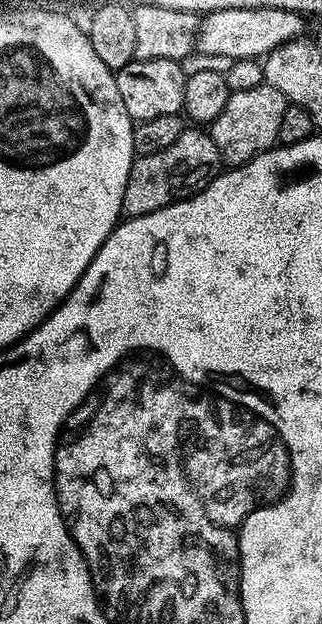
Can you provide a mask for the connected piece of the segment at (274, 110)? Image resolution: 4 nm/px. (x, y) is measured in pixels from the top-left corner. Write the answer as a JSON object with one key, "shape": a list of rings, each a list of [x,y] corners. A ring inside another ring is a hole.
{"shape":[[[265,82],[252,90],[231,92],[224,110],[208,128],[212,142],[216,142],[219,157],[225,163],[227,160],[227,165],[237,166],[275,147],[280,134],[280,117],[284,115],[287,103],[286,96],[280,94],[280,90]]]}

